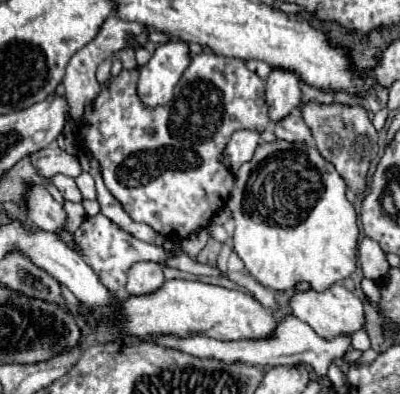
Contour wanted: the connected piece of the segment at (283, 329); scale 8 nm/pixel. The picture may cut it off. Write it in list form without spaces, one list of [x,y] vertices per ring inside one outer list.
[[[285,315],[283,319],[279,319],[277,327],[273,329],[271,337],[261,337],[261,339],[239,339],[239,341],[219,341],[219,339],[211,339],[205,335],[197,335],[197,337],[187,337],[187,339],[179,339],[173,335],[163,335],[159,339],[153,339],[153,343],[165,345],[165,347],[173,347],[179,351],[185,351],[189,355],[195,357],[215,357],[221,359],[225,363],[249,363],[249,365],[265,365],[265,367],[275,367],[275,365],[293,365],[293,363],[303,363],[303,365],[311,365],[321,377],[327,373],[327,367],[333,361],[339,361],[345,351],[351,347],[351,335],[341,333],[335,335],[333,339],[323,339],[319,337],[307,323],[299,321],[293,315]]]

